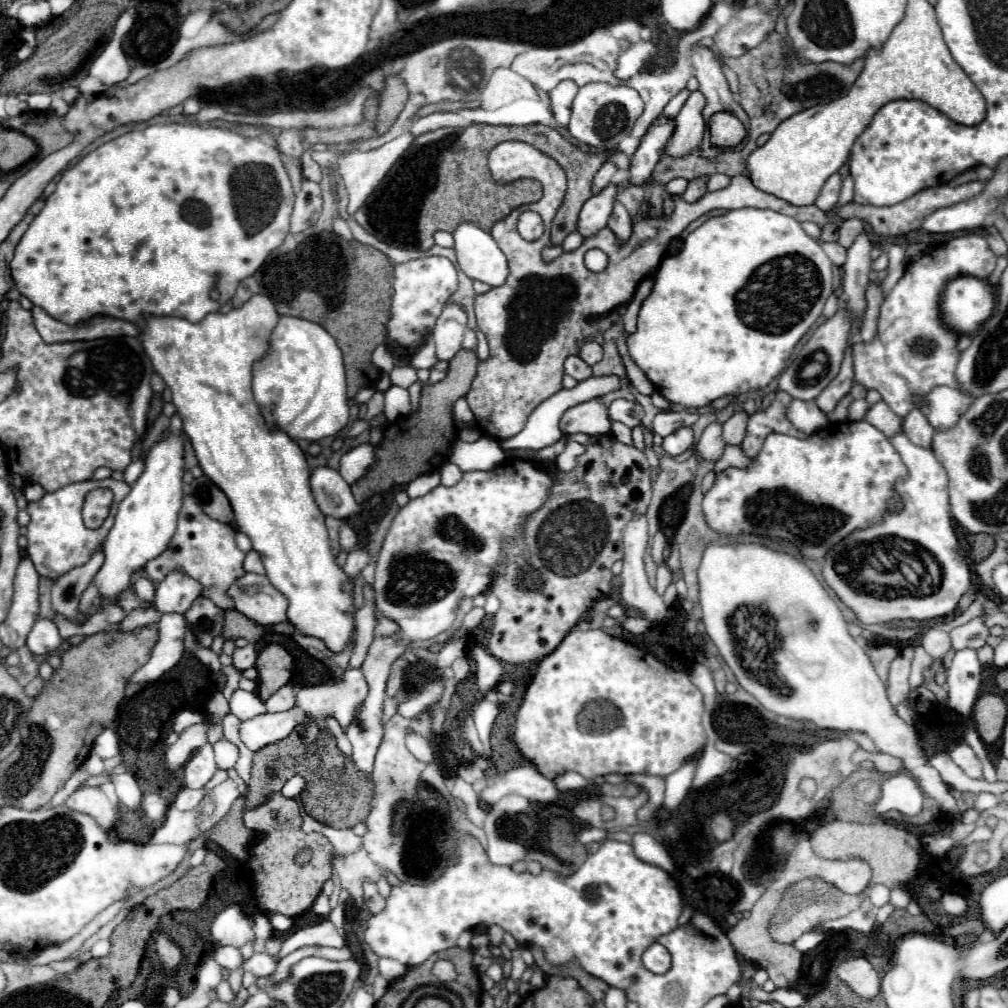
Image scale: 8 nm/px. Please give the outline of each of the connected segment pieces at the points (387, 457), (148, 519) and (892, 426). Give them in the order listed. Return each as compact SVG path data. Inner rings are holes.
M461 349L455 359L449 363L449 375L435 383L421 389L419 409L407 415L405 419L393 421L383 429L383 441L375 445L375 461L369 467L367 475L361 477L357 483L351 485L353 497L357 503L373 497L379 491L389 491L395 485L407 485L417 475L435 471L447 461L449 451L457 439L457 427L453 425L453 417L449 415L453 403L463 397L473 381L473 375L477 371L477 355L475 351ZM449 433L449 439L447 439Z
M179 415L171 417L169 431L173 431L173 439L155 443L149 449L143 475L133 483L131 493L119 503L115 525L103 543L105 563L79 599L79 613L85 619L101 611L105 603L117 603L119 595L131 587L133 573L143 569L147 561L159 557L175 533L177 515L183 503L183 439Z
M883 401L875 403L875 405L867 411L865 421L871 423L875 429L879 429L879 431L881 431L883 435L887 435L887 437L901 431L901 419L899 419Z

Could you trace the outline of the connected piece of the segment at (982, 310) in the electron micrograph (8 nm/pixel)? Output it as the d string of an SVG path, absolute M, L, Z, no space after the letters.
M957 277L947 283L941 313L945 323L957 333L975 333L993 311L995 289L975 277Z

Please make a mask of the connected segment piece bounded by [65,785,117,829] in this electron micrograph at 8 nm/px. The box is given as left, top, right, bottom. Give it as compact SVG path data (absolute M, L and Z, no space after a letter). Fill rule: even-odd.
M81 785L65 803L69 809L73 811L81 811L87 815L93 815L97 819L97 823L101 823L103 827L113 827L117 821L117 813L115 807L111 805L109 799L105 799L105 793L99 787L91 787L91 785Z

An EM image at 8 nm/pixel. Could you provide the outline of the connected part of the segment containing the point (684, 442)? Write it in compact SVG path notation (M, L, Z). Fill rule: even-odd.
M681 427L675 433L667 435L663 441L663 449L667 451L667 455L681 455L687 449L691 449L695 443L693 437L693 427Z

